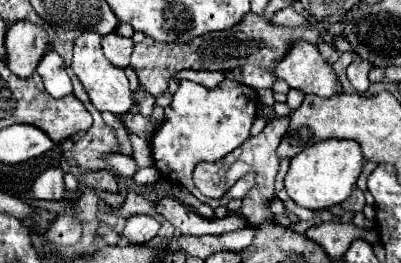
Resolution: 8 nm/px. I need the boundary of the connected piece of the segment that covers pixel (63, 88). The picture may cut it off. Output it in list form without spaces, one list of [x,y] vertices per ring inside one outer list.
[[[48,50],[46,56],[42,58],[42,62],[38,64],[36,72],[42,76],[42,82],[50,96],[64,98],[64,96],[72,94],[72,82],[66,72],[66,64],[58,52]]]

